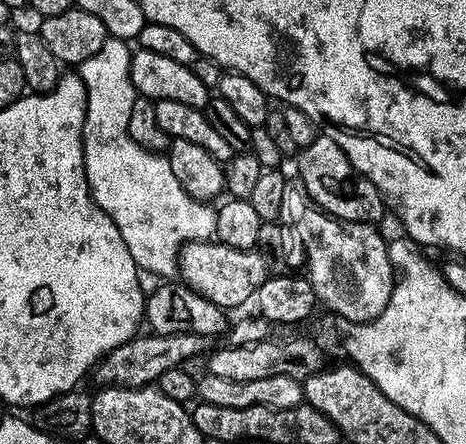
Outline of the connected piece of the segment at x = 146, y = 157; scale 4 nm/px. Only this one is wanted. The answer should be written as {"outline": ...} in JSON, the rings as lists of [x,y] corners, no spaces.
{"outline":[[[106,37],[103,48],[99,48],[95,56],[80,64],[79,73],[87,92],[85,175],[90,194],[99,204],[99,208],[103,208],[119,228],[119,236],[123,236],[123,244],[127,244],[127,252],[131,252],[138,268],[142,271],[150,270],[153,274],[162,274],[162,279],[169,280],[178,273],[181,247],[185,243],[203,242],[216,235],[217,211],[210,203],[199,202],[190,196],[183,184],[175,180],[175,172],[171,172],[171,164],[165,154],[144,150],[131,136],[131,104],[135,104],[139,97],[129,71],[132,55],[133,50],[126,39]]]}

